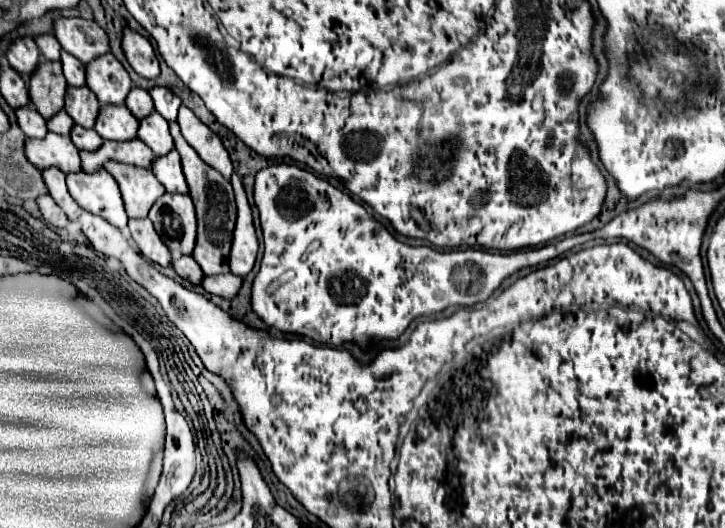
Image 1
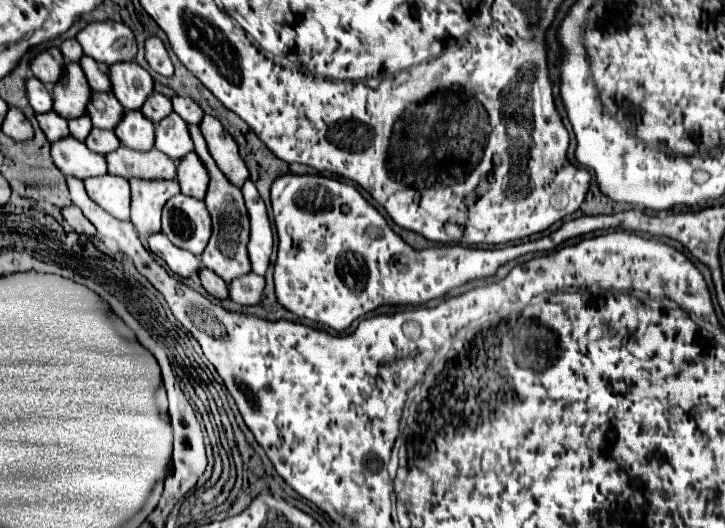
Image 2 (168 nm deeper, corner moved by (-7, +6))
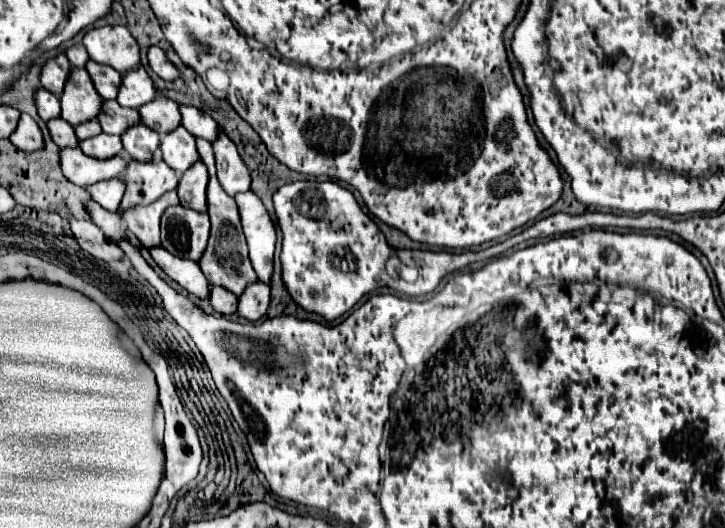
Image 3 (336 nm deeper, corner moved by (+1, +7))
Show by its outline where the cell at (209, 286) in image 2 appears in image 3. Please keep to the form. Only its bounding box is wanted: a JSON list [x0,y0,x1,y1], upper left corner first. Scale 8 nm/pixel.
[209,287,237,315]

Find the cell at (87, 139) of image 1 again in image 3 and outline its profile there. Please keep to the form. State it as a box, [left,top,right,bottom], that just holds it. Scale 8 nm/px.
[79,133,123,159]

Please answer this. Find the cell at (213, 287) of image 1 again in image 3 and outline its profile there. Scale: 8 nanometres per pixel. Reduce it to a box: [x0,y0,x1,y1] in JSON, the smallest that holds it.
[239,283,271,321]

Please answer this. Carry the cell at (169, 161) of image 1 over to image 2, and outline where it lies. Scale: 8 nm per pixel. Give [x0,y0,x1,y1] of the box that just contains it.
[177,152,209,200]

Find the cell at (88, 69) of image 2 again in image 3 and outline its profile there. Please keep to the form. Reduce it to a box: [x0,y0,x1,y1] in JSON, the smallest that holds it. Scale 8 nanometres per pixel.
[87,61,121,99]

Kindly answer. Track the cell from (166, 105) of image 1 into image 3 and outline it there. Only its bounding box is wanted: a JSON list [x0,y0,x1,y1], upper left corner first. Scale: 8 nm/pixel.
[181,105,219,143]

